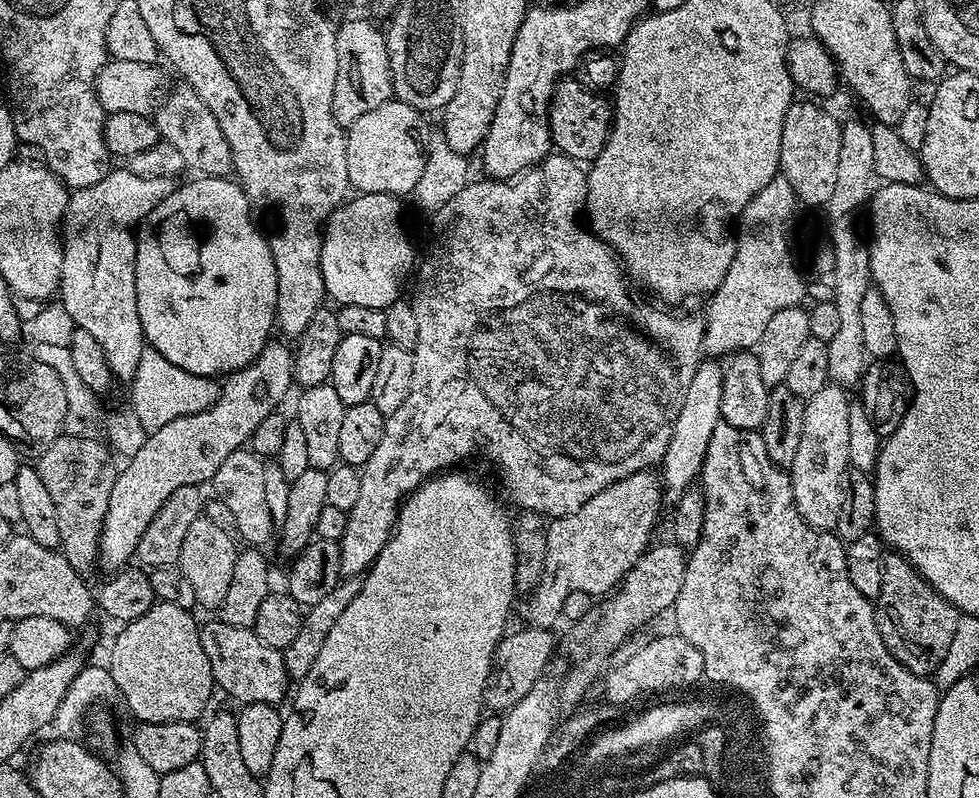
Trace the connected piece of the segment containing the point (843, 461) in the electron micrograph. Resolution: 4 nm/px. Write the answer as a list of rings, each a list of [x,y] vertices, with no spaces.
[[[831,382],[824,385],[818,394],[807,397],[804,406],[804,421],[802,422],[802,443],[798,446],[798,454],[790,469],[792,477],[792,489],[794,490],[794,502],[798,506],[798,514],[817,532],[832,532],[838,522],[838,513],[842,511],[842,494],[844,493],[844,481],[850,467],[849,453],[849,415],[850,398],[843,387]]]

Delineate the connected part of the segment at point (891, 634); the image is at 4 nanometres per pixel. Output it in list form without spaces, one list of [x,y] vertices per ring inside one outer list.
[[[895,550],[885,555],[882,590],[876,595],[874,607],[878,634],[882,634],[886,650],[906,670],[931,677],[946,656],[962,613],[927,584],[907,556]]]

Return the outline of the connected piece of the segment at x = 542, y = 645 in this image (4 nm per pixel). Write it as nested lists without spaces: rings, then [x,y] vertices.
[[[524,626],[521,632],[509,631],[498,642],[496,653],[492,659],[492,674],[488,681],[488,689],[484,691],[484,707],[496,714],[503,714],[513,708],[530,690],[534,690],[534,682],[545,679],[550,665],[558,652],[558,640],[547,628]]]

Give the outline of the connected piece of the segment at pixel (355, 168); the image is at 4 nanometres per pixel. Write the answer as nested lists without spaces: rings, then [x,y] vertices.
[[[393,98],[347,125],[346,170],[348,183],[357,193],[373,192],[397,198],[404,198],[407,192],[415,193],[426,159],[426,143],[420,133],[421,116],[414,106]]]

